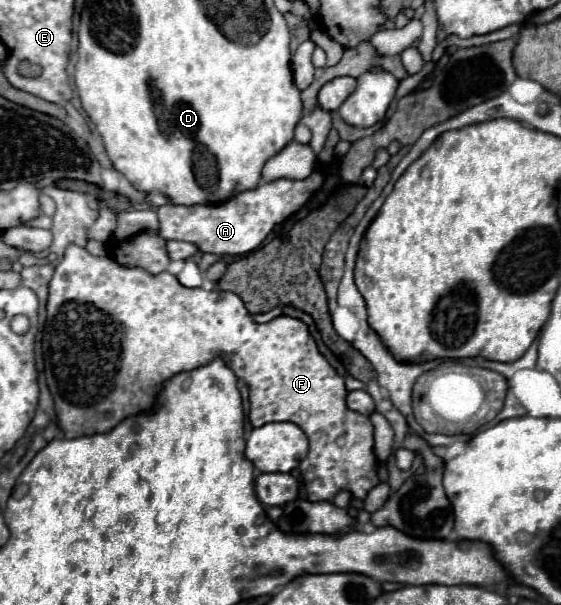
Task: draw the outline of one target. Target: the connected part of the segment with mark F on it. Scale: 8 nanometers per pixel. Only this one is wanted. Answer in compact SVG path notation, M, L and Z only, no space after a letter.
M70 244L64 252L62 262L56 266L54 270L54 278L52 278L52 290L48 294L48 320L46 320L46 328L44 328L44 338L42 338L42 348L44 348L44 362L46 362L46 382L48 388L54 396L54 404L56 404L56 414L58 414L58 424L64 430L64 434L68 438L78 438L78 436L88 436L94 432L110 432L114 426L118 426L124 418L128 416L136 416L142 412L148 412L154 408L154 404L158 402L156 398L160 396L164 382L170 380L172 376L180 374L180 372L188 372L188 370L196 370L200 366L210 364L216 358L222 358L224 364L236 374L236 378L242 378L250 390L250 424L254 428L264 426L268 422L292 422L298 428L304 430L304 434L308 436L310 442L310 450L308 456L300 462L300 474L304 478L304 486L306 486L306 494L310 502L330 502L338 492L348 490L354 498L364 500L366 494L370 492L370 488L380 484L378 478L378 458L374 454L374 426L370 422L368 416L356 414L352 410L348 410L346 406L346 388L344 388L344 378L336 374L336 370L326 362L326 358L318 352L316 342L312 340L312 336L308 334L308 328L304 322L290 318L290 316L278 316L266 324L256 324L244 302L240 300L240 296L236 296L234 292L222 292L222 290L212 290L206 292L202 288L186 288L182 286L176 276L172 276L170 272L160 272L160 274L150 274L142 268L122 268L116 260L104 256L92 256L90 252L86 252L86 248L80 248L76 244Z

